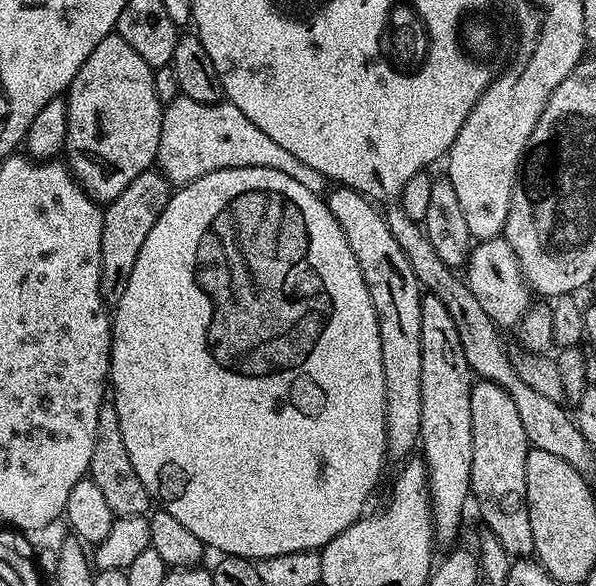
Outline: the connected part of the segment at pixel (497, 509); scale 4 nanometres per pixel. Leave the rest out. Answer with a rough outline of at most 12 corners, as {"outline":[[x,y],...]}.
{"outline":[[499,384],[471,392],[469,489],[510,556],[533,554],[530,444]]}

